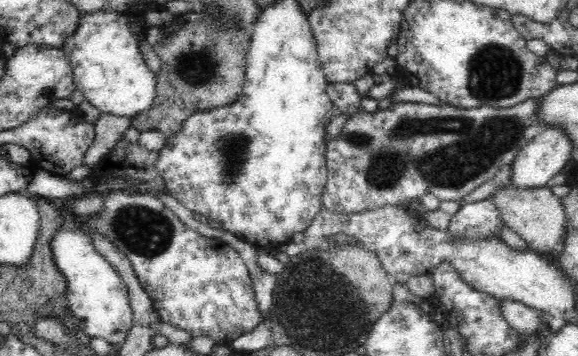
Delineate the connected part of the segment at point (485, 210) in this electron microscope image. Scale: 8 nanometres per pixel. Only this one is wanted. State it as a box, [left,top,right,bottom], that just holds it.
[448,199,504,238]

